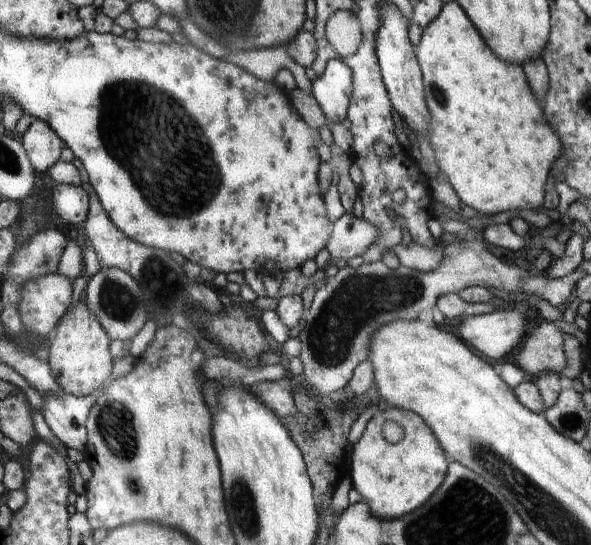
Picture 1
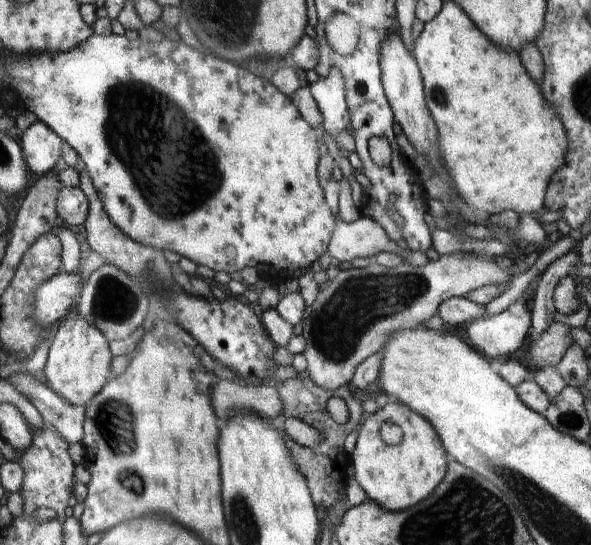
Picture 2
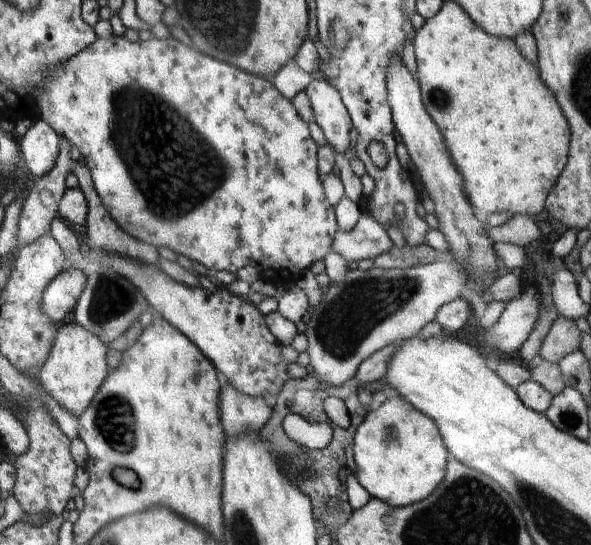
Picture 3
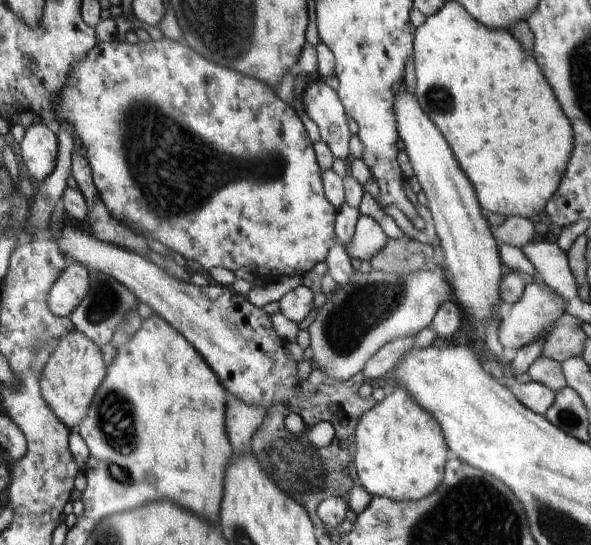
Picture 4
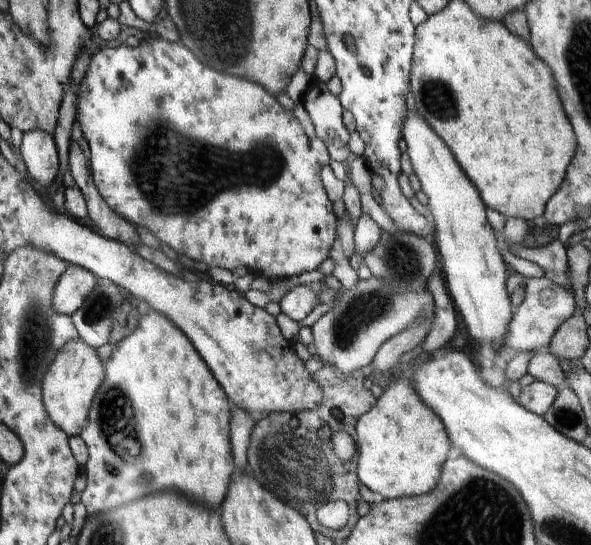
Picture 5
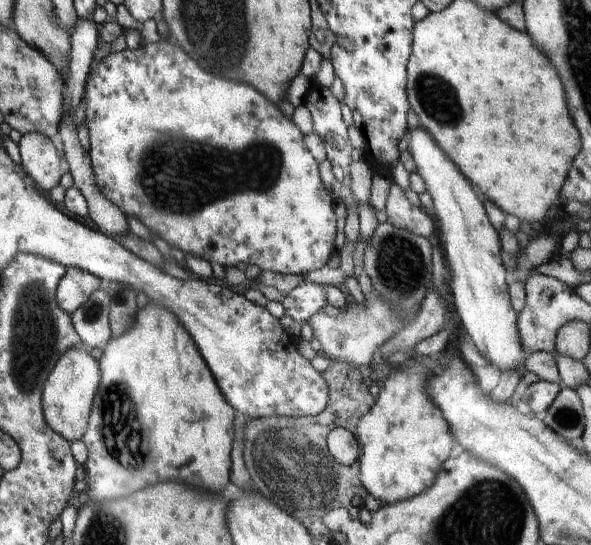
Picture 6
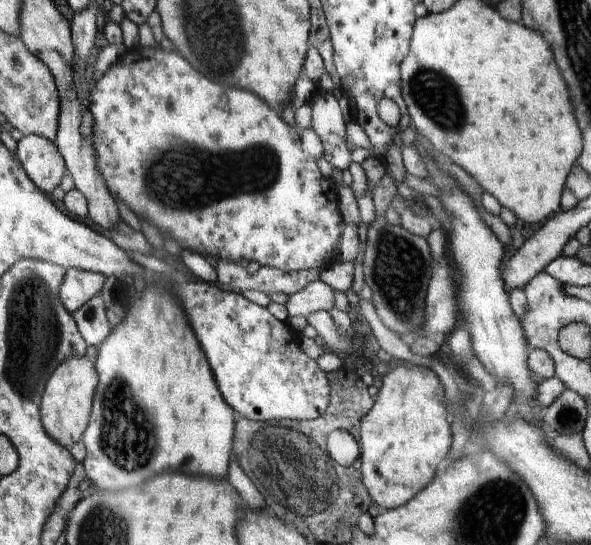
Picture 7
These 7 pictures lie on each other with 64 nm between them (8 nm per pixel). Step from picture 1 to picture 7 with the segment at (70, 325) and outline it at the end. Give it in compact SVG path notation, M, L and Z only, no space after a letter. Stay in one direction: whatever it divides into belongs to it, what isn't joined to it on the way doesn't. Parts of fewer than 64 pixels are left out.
M86 356L68 358L49 381L42 405L44 426L66 448L74 448L87 435L99 386L98 366L94 360L89 360Z

